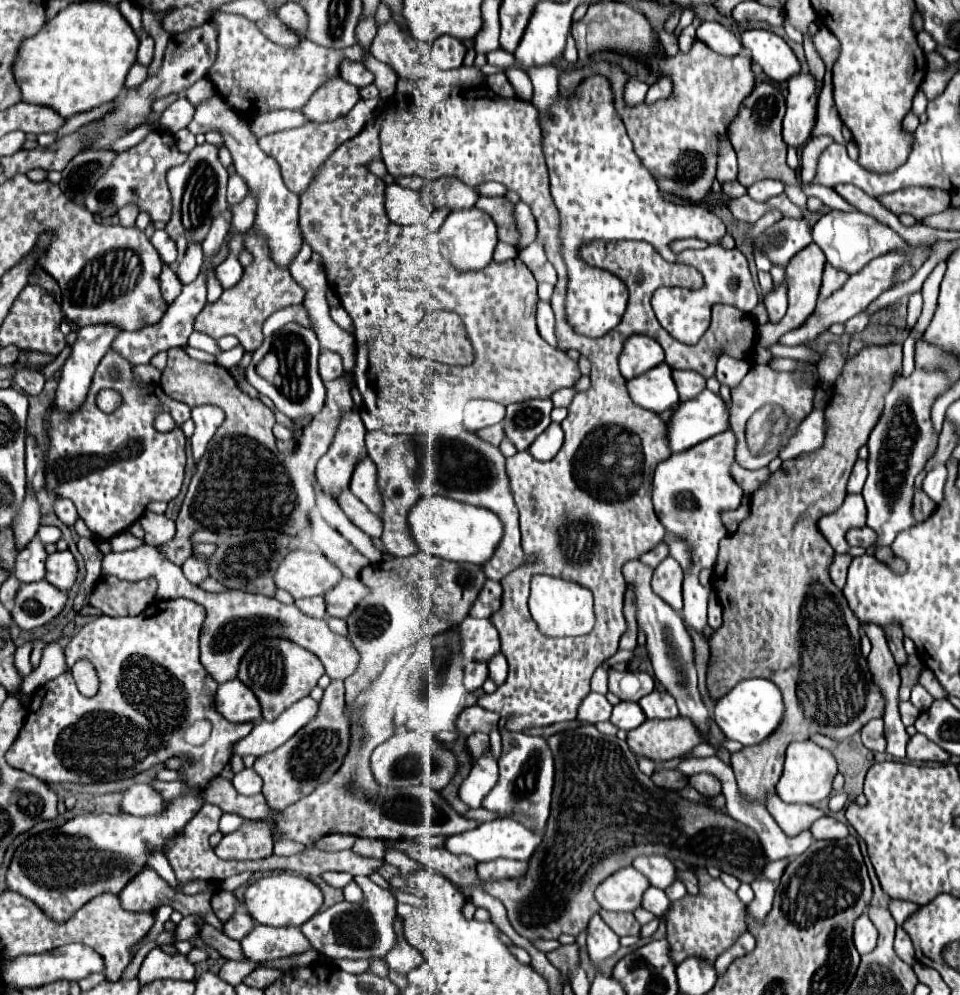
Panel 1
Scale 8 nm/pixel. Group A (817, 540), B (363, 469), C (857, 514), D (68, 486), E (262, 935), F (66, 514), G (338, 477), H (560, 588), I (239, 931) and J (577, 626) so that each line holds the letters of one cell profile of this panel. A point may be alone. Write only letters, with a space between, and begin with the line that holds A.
A
B
C
D
E
F
G
H J
I

